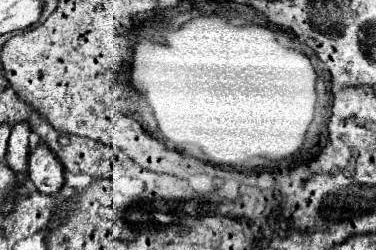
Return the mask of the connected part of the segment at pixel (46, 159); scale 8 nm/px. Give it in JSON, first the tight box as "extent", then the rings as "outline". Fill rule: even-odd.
{"extent":[28,146,64,194],"outline":[[[36,146],[28,160],[28,178],[38,192],[54,194],[64,186],[64,168],[46,146]]]}

